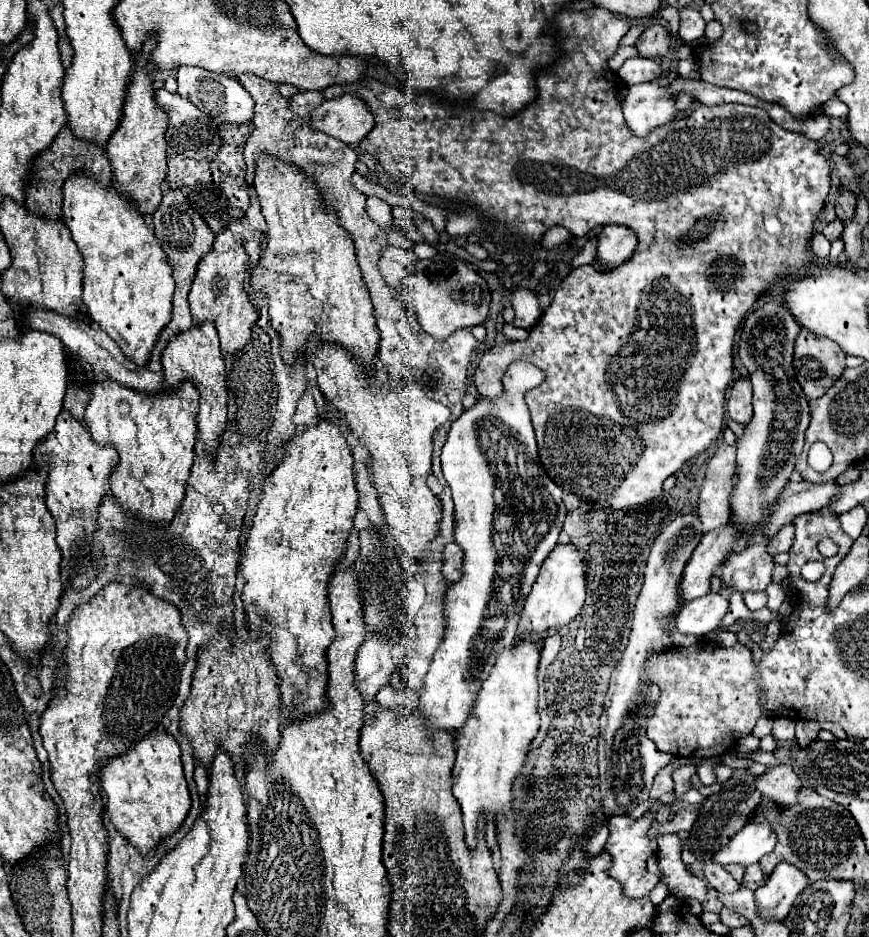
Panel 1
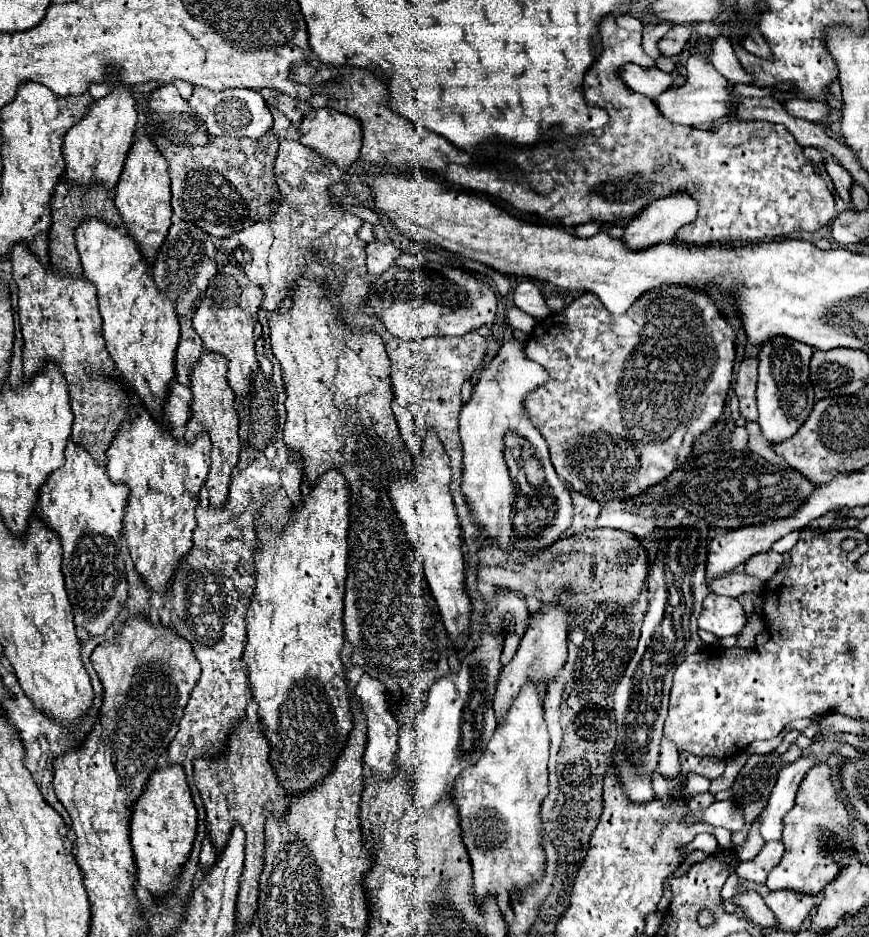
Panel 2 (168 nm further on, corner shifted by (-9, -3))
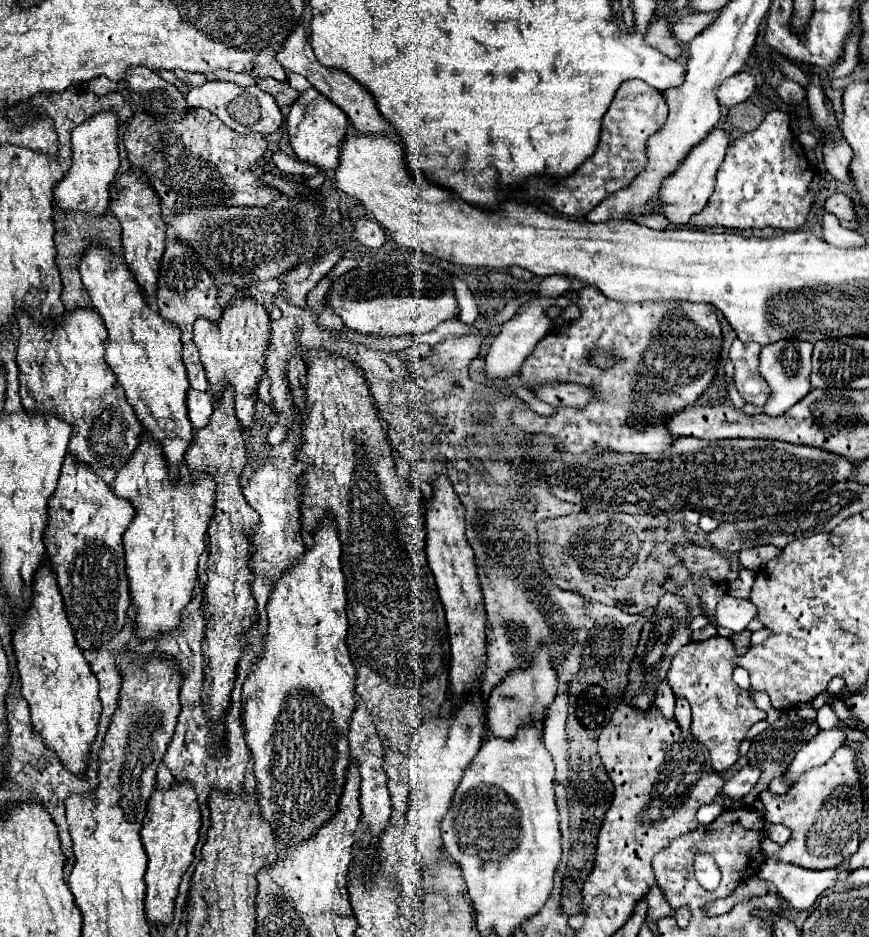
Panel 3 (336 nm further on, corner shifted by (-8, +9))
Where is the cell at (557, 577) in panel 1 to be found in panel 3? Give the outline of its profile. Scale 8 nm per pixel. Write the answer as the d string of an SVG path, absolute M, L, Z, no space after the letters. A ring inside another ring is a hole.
M542 648L536 654L536 660L526 670L516 670L508 678L504 678L492 692L488 700L488 726L492 730L492 736L512 740L518 732L518 728L530 724L542 724L546 718L546 712L556 696L556 670L550 666L548 652Z

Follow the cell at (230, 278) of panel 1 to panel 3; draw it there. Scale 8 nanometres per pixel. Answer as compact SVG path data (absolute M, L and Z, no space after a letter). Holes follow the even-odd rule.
M234 298L232 304L224 310L218 324L204 318L194 322L194 344L198 346L200 362L206 370L208 384L212 394L218 400L222 390L230 384L234 388L236 418L244 428L254 426L254 406L258 400L258 382L264 376L264 356L270 344L270 316L264 306L258 306L250 298Z

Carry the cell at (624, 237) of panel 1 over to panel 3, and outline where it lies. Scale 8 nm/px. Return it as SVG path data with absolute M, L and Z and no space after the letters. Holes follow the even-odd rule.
M714 128L698 146L690 150L684 164L662 184L660 188L660 204L656 208L656 214L664 214L672 224L688 224L688 220L702 212L710 194L714 192L716 184L716 172L726 156L726 148L730 144L730 134L722 128Z

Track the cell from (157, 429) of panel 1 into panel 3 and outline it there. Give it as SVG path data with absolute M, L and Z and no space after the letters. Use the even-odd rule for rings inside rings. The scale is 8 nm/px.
M142 436L142 442L132 454L132 460L118 472L114 480L114 494L118 498L124 498L132 502L136 514L134 520L130 522L128 530L124 532L124 562L126 562L126 574L130 582L130 598L132 606L136 608L136 638L140 644L162 636L170 634L178 628L182 610L188 606L192 600L192 590L198 580L198 560L200 556L208 550L206 538L208 538L208 524L212 520L212 500L214 500L214 488L212 476L200 476L198 482L188 480L182 482L178 480L176 484L170 482L168 476L168 464L162 456L162 448L150 438Z

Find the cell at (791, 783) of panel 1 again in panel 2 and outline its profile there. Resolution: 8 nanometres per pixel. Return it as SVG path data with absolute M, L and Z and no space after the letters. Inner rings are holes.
M827 764L813 766L807 772L805 780L801 780L795 806L783 818L785 820L785 828L783 828L785 854L779 866L767 878L769 890L793 890L793 892L805 892L809 896L815 896L837 876L839 868L847 862L847 854L851 848L851 830L853 830L851 826L853 816L847 810L839 792L841 792L841 786ZM815 826L831 830L835 838L833 840L819 838L815 834ZM841 840L845 840L845 844L841 844Z

